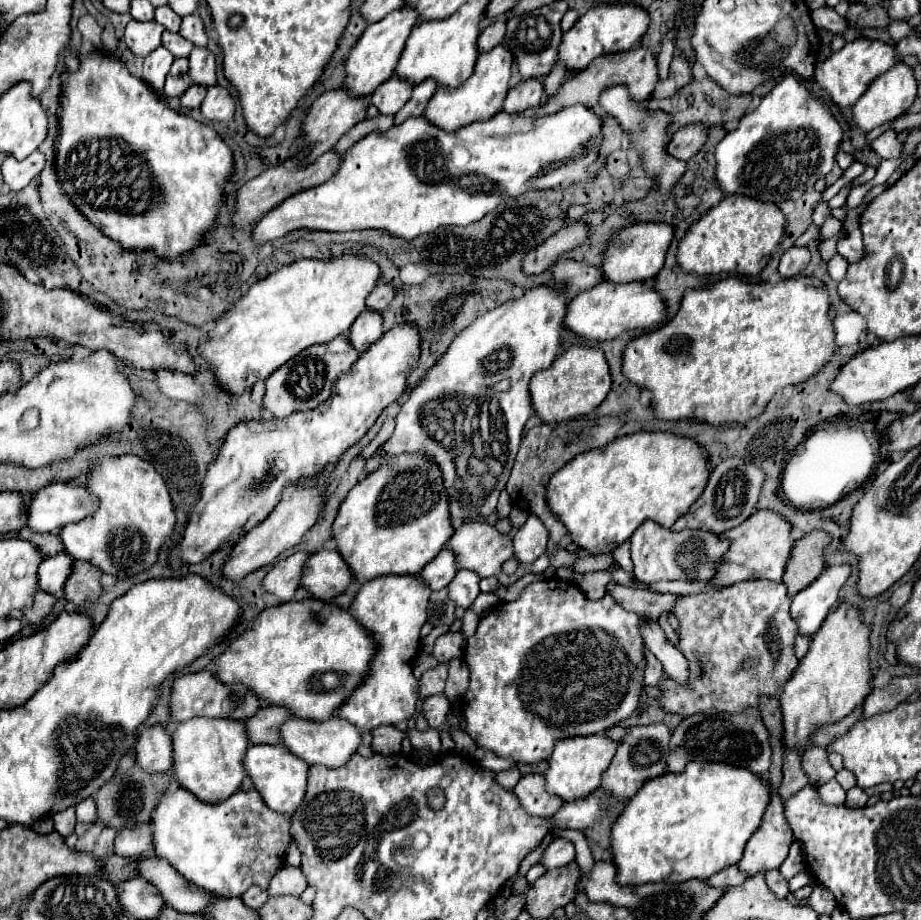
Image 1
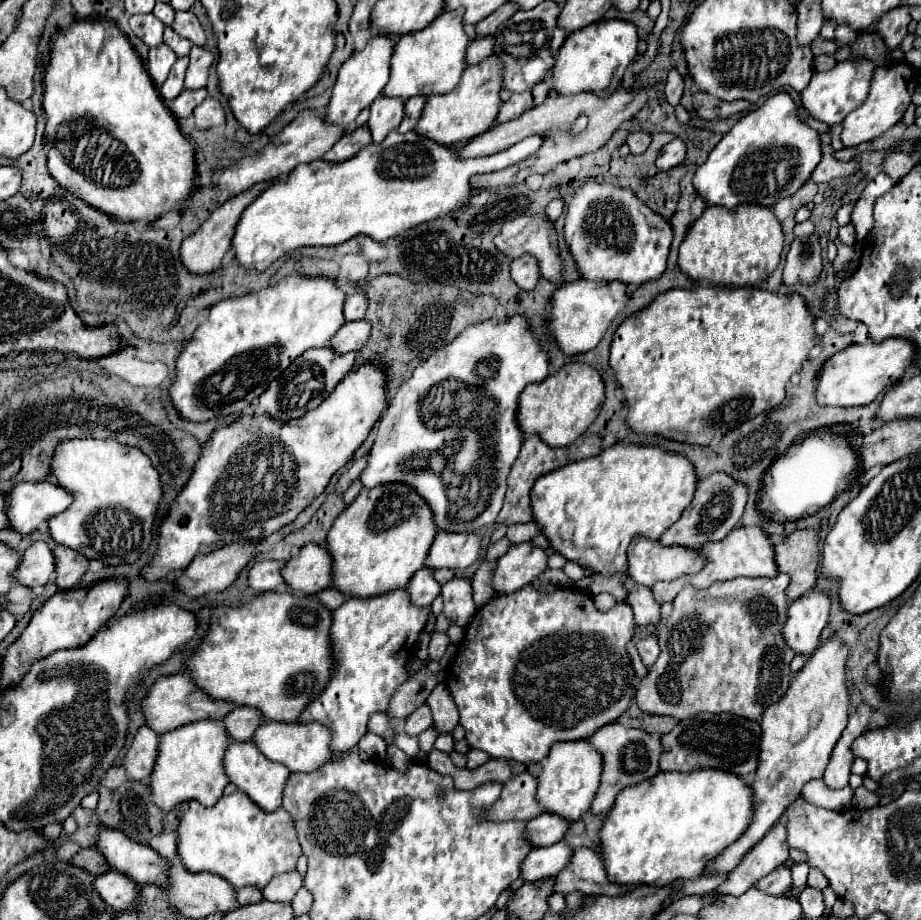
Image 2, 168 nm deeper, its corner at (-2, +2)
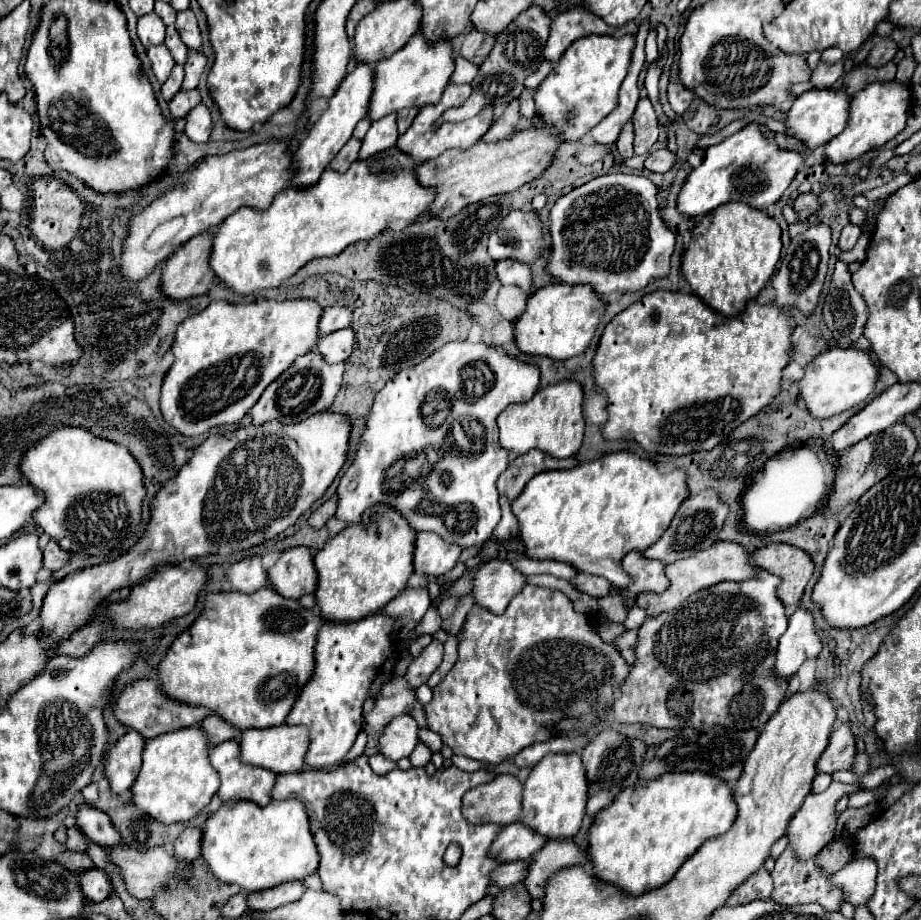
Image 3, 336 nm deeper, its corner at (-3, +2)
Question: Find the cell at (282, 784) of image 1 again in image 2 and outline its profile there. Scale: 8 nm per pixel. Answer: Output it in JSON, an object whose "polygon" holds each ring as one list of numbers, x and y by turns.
{"polygon":[[249,741,249,743,231,743,227,747,225,773,229,775,231,783,237,785,239,791,247,793,265,811,275,811,277,807,281,807,283,789,285,789,287,779,291,775,289,769,285,769,285,765,277,765,275,761,265,761,265,757,261,757,261,753,257,753,257,745,253,745,253,741]]}

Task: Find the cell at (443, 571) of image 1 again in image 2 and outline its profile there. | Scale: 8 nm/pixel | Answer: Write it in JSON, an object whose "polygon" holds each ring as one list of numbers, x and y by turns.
{"polygon":[[423,567,417,575,411,577,409,585,407,585,407,591,411,595,411,601,413,605,431,605,433,599,441,593,441,585,435,581,433,577,433,569,429,567]]}

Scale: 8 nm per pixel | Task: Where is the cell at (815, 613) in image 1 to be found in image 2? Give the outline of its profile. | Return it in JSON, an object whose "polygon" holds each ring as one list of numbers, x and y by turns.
{"polygon":[[811,591,811,593,799,597,797,601,793,601,793,603,789,605,787,623,785,623,785,627,783,627,783,635,785,635,787,645,789,645,795,653,809,655,809,653,813,653,813,651,817,649,821,631,825,629,827,619,829,619,829,607,831,607,829,591]]}

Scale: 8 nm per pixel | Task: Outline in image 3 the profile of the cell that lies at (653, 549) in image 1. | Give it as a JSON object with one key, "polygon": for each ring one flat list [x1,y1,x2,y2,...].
{"polygon":[[640,551,626,553,622,559,622,569,630,575,630,585,626,589,618,589,626,609,634,605,638,593,662,593,668,587,664,563,646,559]]}

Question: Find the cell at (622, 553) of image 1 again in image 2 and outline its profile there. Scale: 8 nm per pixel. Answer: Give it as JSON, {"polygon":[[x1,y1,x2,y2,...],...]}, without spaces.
{"polygon":[[779,573,775,577,737,577,737,579,731,579,731,581,713,583,707,589,691,589,691,585,685,585,673,601,675,609,673,609,671,617,663,619,663,623,659,627,657,639,659,639,661,655,659,655,657,663,649,669,649,675,637,687,637,693,635,693,637,705,651,715,669,715,669,717,675,717,675,719,687,719,687,717,693,717,697,713,707,713,709,711,709,713,731,713,731,715,739,715,739,717,759,721,763,711,769,705,773,705,785,693,785,689,789,687,789,681,791,681,789,663,793,661,795,653,793,653,793,649,789,649,789,645,785,645,785,637,781,633,781,629,787,621,787,607,789,607,789,601,787,601,787,595,785,595,787,585,789,585,789,575,785,575,785,573]]}

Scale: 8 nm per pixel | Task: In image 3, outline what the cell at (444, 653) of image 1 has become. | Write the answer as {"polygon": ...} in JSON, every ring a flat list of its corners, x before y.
{"polygon":[[432,641,428,647,424,647,424,651,408,665,406,669,406,683,410,685,410,689,418,689,420,685,424,685,428,681,428,677,436,671,436,667,442,661,442,649,444,645,440,641]]}

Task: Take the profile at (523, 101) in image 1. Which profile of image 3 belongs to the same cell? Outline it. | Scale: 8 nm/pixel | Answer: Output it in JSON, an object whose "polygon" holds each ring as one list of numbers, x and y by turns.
{"polygon":[[514,99,506,111,502,113,502,117,486,131,486,135,482,137,482,141,502,141,506,137,510,137,514,131,516,131,516,125,518,125,518,119,520,119,520,113,518,113,518,99]]}

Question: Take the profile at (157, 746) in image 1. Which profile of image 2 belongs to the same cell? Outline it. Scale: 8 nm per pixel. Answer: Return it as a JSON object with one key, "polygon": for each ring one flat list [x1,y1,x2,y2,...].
{"polygon":[[143,725,137,731,137,735,123,759,123,767,127,769,129,779,145,781,151,777,153,765,157,759,157,749,159,749,159,735,153,733,147,725]]}

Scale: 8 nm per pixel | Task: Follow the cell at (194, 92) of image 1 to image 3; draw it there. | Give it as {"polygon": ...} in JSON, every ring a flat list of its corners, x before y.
{"polygon":[[198,89,192,91,180,91,176,97,170,101,170,113,172,117,186,117,190,109,194,109,200,103,200,93]]}

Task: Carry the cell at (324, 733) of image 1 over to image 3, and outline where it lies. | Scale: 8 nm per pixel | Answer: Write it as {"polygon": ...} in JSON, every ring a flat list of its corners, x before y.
{"polygon":[[278,725,268,729,248,729,242,733,240,741,240,759,246,765,268,769,276,775,280,773,298,773,302,771,302,761,308,749,308,729,302,725,290,727,290,725]]}

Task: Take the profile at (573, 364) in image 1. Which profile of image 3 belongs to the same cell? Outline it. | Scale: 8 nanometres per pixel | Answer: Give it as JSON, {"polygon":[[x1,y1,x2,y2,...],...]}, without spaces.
{"polygon":[[562,381,536,391,536,395,522,405,506,407,498,417,500,445,514,455,528,453,530,449,540,449,556,459,566,459,576,455,584,437,582,399,584,393,580,383]]}

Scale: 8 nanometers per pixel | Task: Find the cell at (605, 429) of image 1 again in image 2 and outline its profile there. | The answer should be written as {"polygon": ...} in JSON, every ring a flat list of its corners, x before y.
{"polygon":[[585,433,585,435,577,437,577,441,573,445,569,445,569,447,549,447,537,435,527,437,523,441,523,447,521,447,521,453,519,453,517,461,511,467,511,473,509,473,509,479,507,479,509,489,507,489,507,495,505,495,505,505,503,505,495,525,499,525,499,523,511,525,511,523,529,523,529,521,533,521,533,509,531,509,531,497,529,495,531,495,531,489,533,489,535,481,541,475,545,475,549,471,555,471,555,469,559,469,559,467,563,467,567,463,599,455,601,445,603,445,603,437,597,435,597,433,593,433,593,435]]}

